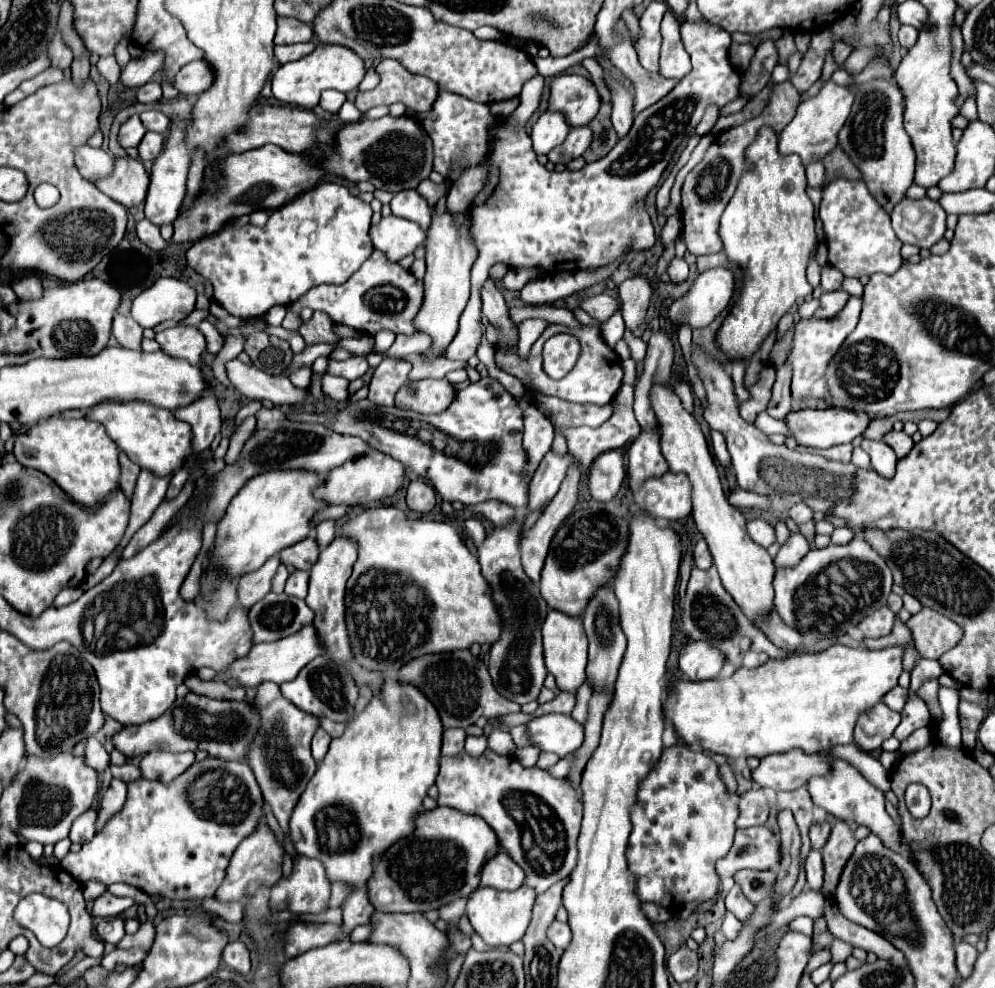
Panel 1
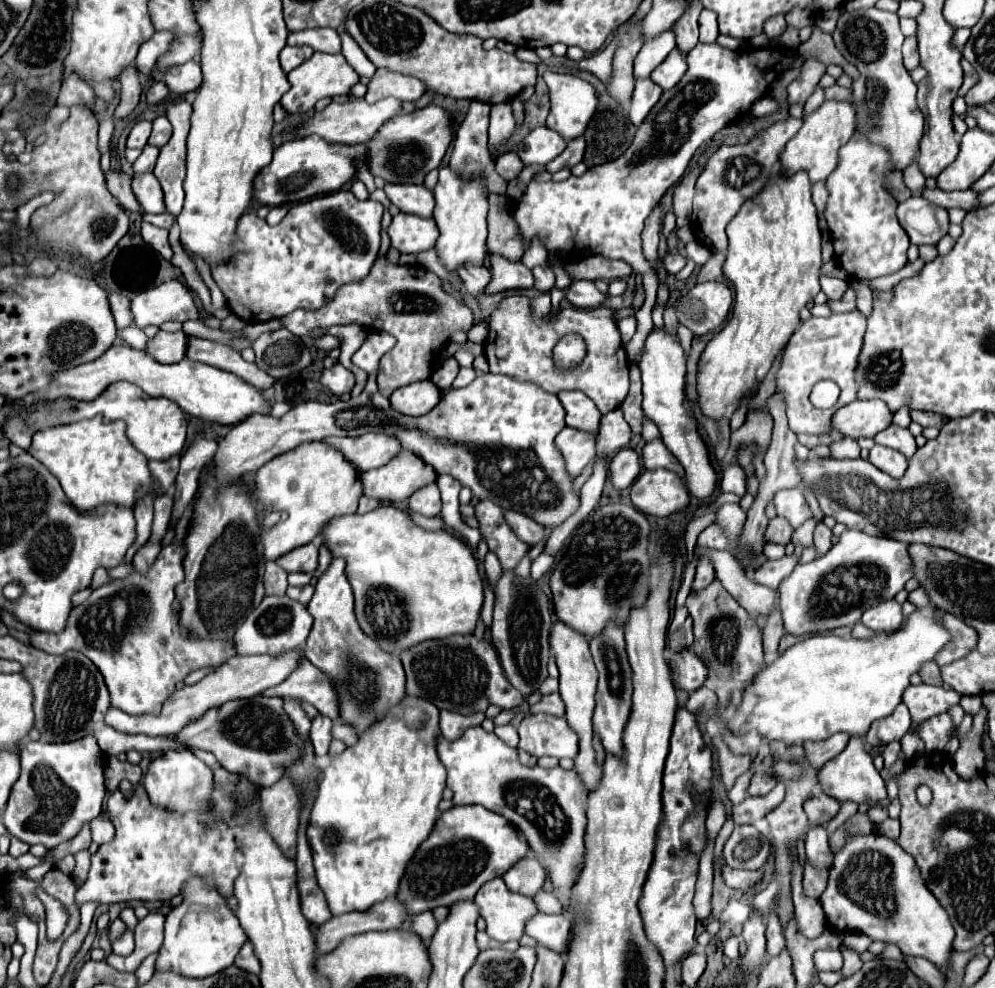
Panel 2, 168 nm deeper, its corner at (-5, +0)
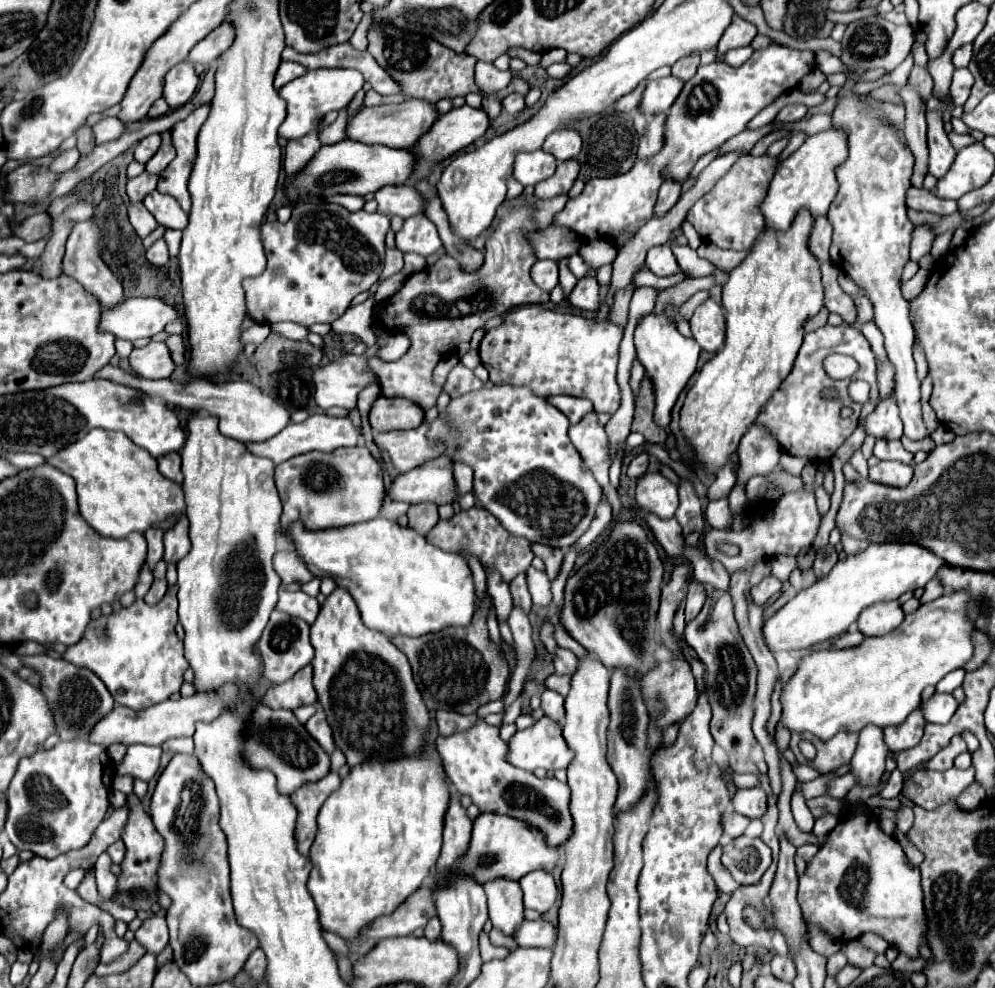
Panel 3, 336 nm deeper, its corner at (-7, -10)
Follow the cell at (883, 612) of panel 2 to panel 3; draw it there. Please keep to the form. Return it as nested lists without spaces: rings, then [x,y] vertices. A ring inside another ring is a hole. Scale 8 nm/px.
[[[880,602],[870,606],[858,618],[858,630],[866,636],[884,636],[898,628],[904,620],[904,612],[898,602]]]

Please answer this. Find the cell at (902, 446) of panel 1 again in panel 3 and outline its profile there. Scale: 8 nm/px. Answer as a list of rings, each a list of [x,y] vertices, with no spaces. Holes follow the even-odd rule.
[[[876,440],[874,456],[878,460],[898,460],[902,464],[912,464],[914,454],[904,450],[900,440]]]

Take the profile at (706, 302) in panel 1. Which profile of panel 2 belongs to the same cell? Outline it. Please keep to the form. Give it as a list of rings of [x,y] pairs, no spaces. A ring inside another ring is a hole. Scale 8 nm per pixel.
[[[724,282],[696,284],[678,300],[678,320],[696,336],[722,326],[732,306],[732,292]]]

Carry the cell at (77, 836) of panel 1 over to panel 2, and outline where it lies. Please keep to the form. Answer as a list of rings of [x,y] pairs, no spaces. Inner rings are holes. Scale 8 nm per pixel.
[[[102,816],[94,818],[94,822],[92,822],[92,840],[96,844],[108,844],[112,838],[114,838],[114,826],[112,826],[112,822],[104,820]]]

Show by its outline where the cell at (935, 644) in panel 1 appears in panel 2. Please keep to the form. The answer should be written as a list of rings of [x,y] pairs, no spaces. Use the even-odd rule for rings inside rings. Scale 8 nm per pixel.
[[[944,614],[944,616],[942,616],[942,622],[944,622],[946,628],[950,630],[952,640],[950,640],[950,644],[936,656],[936,662],[938,662],[940,666],[946,666],[946,664],[950,664],[950,662],[954,662],[954,660],[964,658],[968,652],[972,652],[972,650],[976,648],[976,644],[978,644],[978,634],[976,634],[976,630],[974,630],[972,626],[968,626],[966,622],[958,620],[958,618],[952,616],[952,614]]]

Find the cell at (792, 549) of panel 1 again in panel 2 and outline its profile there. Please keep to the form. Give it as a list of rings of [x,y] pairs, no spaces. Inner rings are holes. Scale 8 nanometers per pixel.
[[[784,556],[780,560],[766,560],[756,572],[754,572],[754,582],[766,584],[768,588],[778,588],[778,584],[790,576],[794,566],[798,564],[796,556]]]

